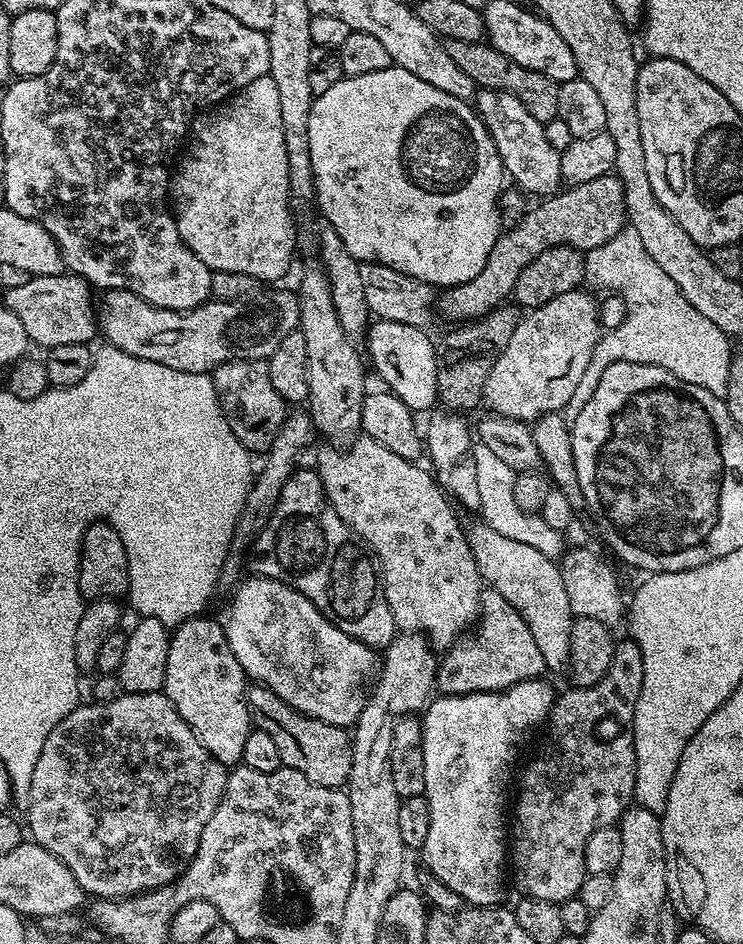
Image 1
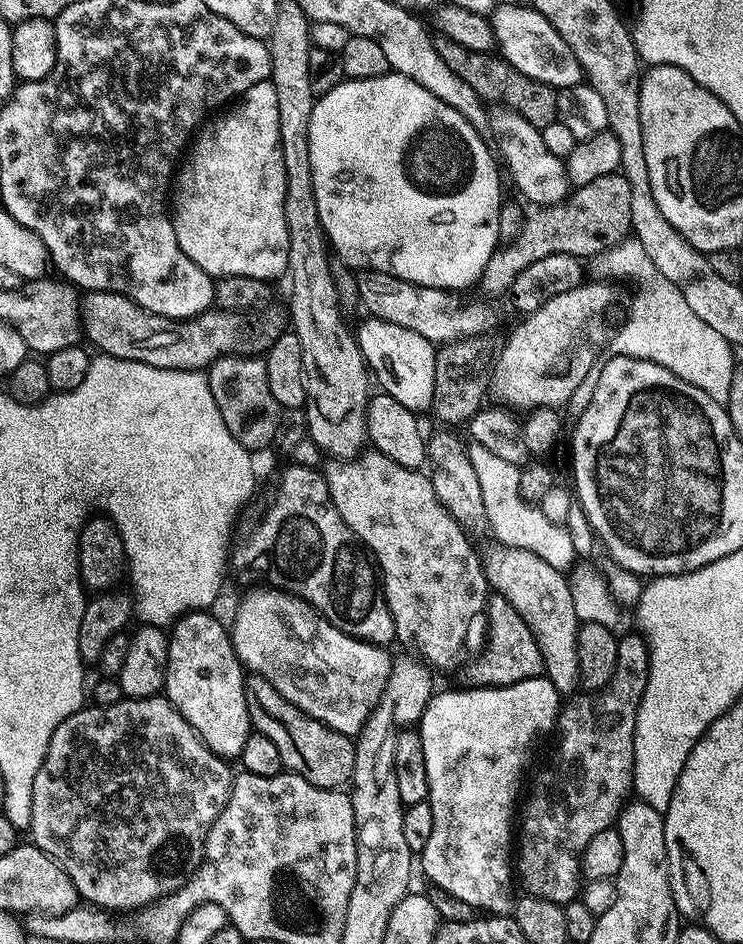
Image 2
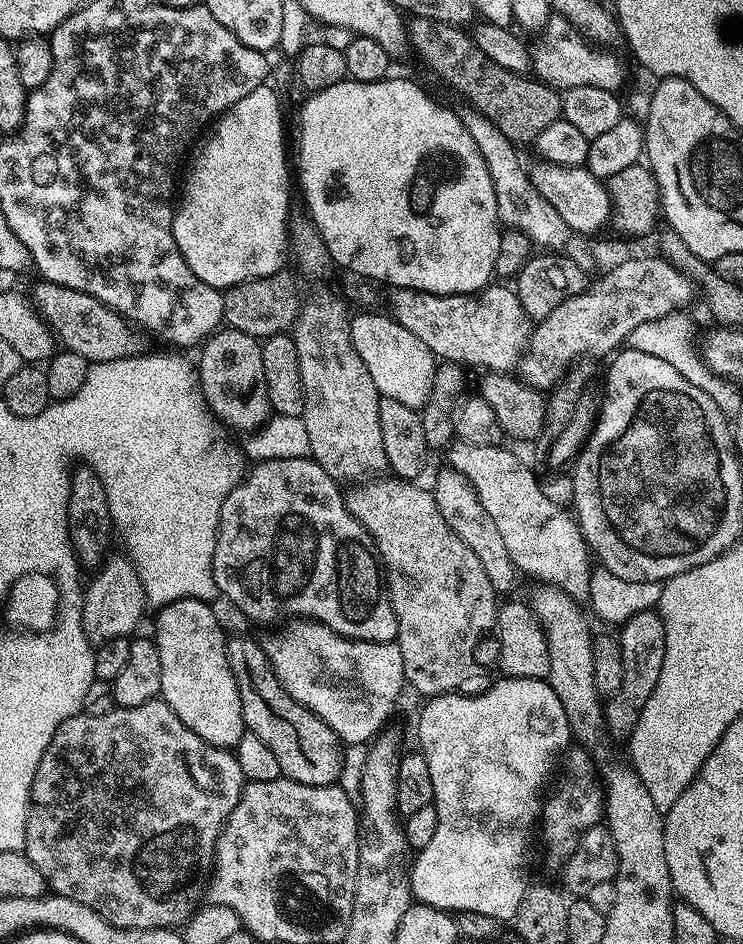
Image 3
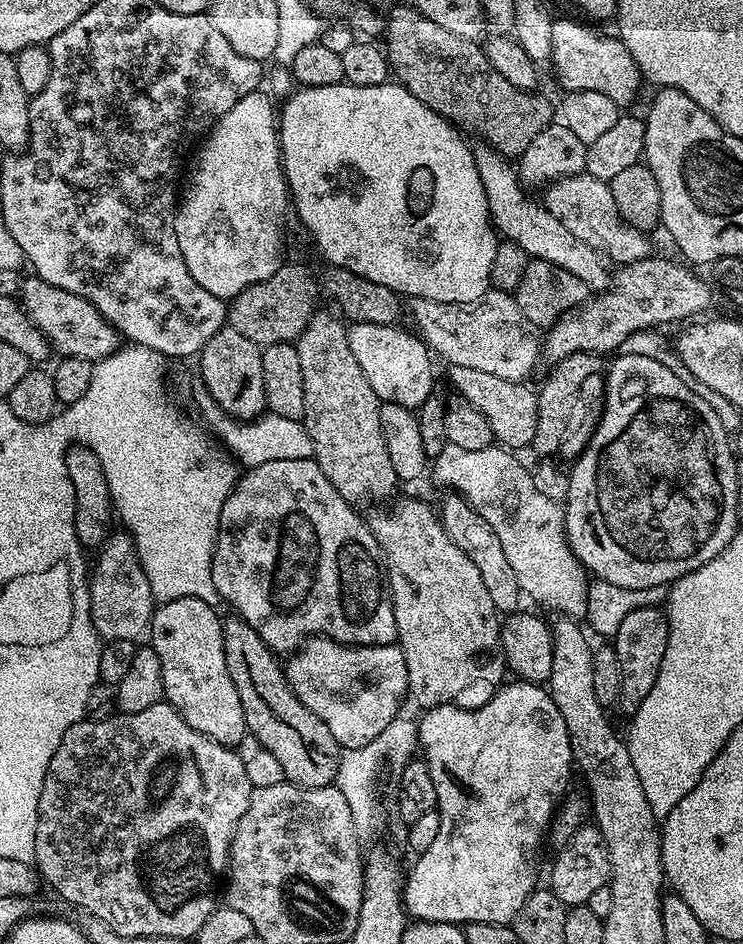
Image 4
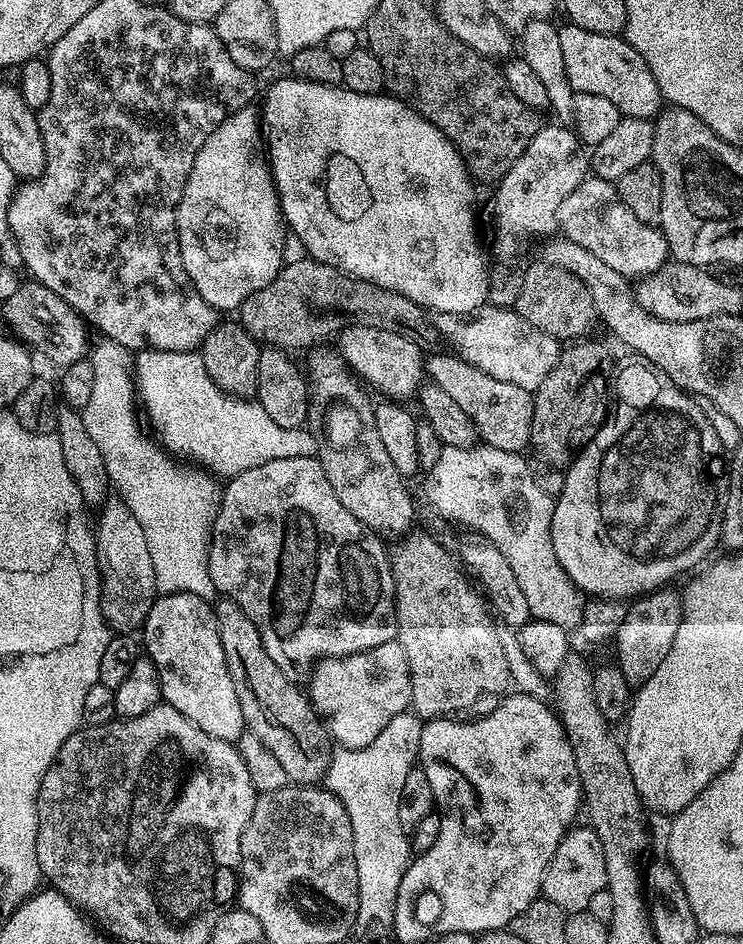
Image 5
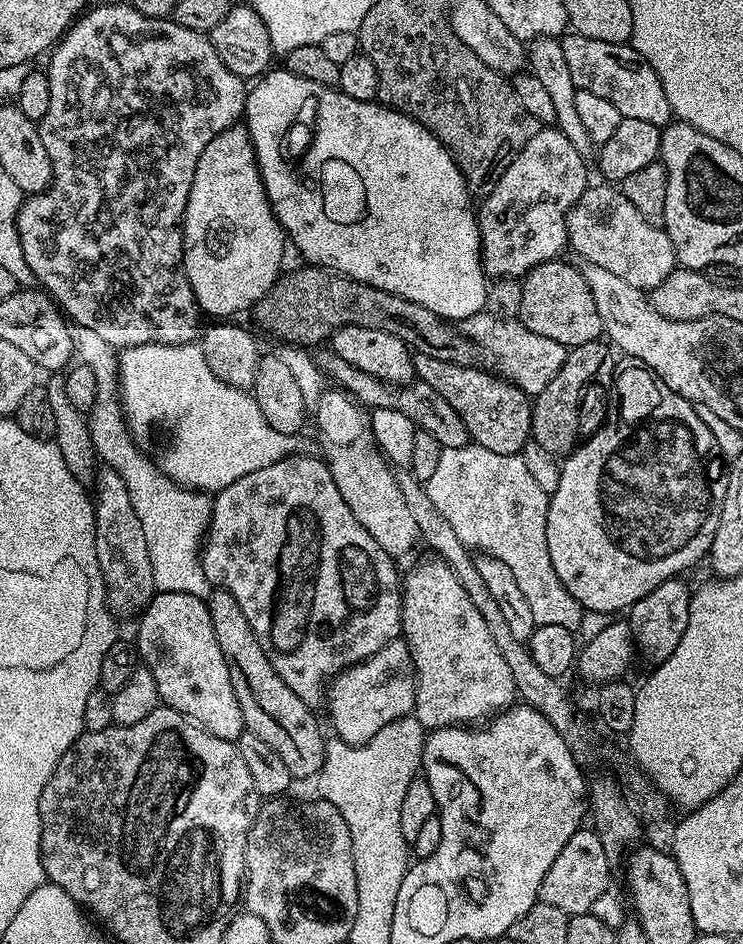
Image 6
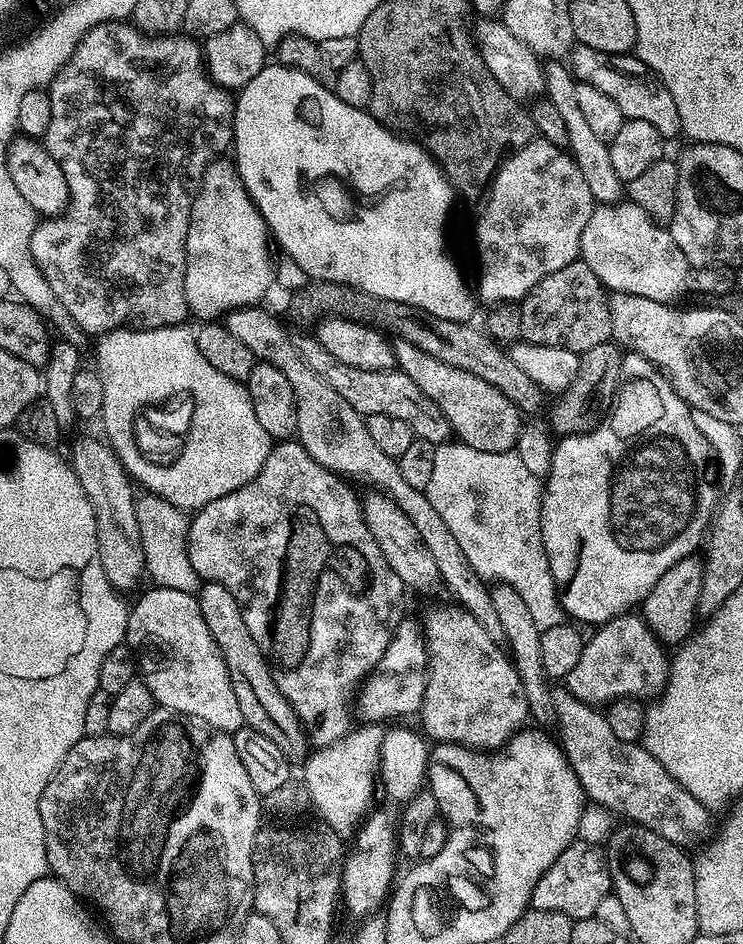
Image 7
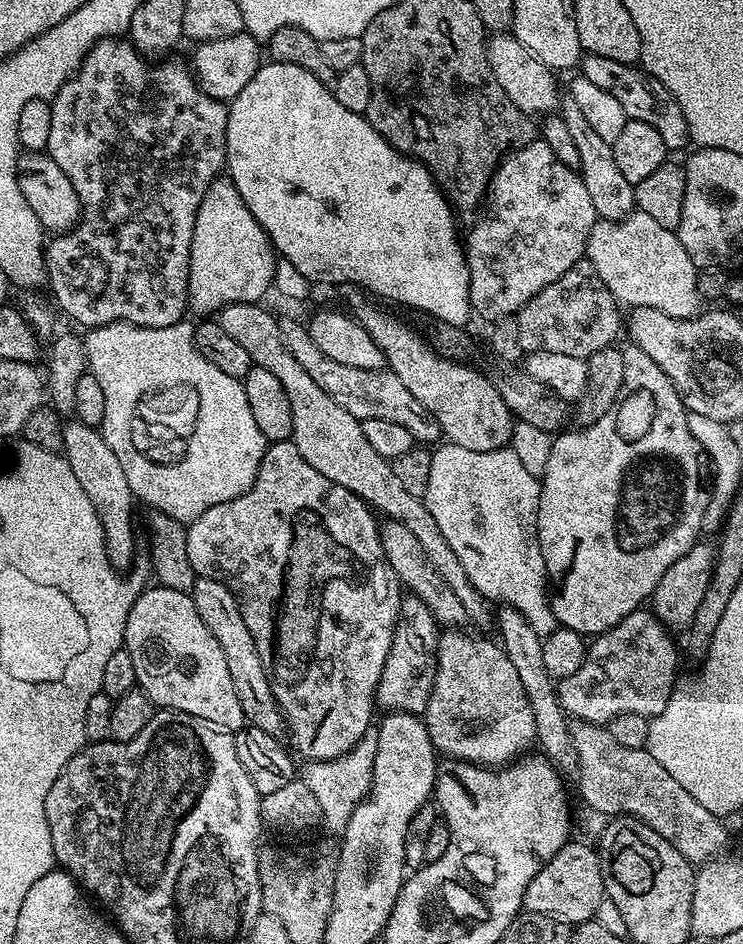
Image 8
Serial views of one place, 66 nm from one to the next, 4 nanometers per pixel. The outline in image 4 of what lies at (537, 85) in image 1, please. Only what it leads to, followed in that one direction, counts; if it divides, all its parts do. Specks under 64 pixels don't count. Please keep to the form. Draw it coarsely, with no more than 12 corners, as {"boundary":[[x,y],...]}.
{"boundary":[[418,10],[386,16],[391,75],[451,117],[452,96],[519,157],[554,120],[477,41]]}

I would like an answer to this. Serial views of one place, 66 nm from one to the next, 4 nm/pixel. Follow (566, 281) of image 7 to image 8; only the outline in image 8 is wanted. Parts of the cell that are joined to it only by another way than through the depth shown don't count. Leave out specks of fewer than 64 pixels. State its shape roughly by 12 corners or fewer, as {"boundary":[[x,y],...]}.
{"boundary":[[580,260],[515,317],[521,353],[617,343],[618,301]]}

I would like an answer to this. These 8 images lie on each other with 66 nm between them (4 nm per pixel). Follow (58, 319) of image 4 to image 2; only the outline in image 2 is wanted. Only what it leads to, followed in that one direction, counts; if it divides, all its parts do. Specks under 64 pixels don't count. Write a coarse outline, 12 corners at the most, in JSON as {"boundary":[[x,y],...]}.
{"boundary":[[85,291],[87,343],[187,372],[263,354],[286,331],[260,314],[168,320],[117,292]]}

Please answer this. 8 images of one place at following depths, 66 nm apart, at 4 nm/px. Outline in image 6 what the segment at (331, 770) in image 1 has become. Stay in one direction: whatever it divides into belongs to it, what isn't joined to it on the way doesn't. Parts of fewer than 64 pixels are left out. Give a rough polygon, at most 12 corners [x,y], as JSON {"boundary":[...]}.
{"boundary":[[234,594],[207,597],[245,729],[316,778],[326,737]]}

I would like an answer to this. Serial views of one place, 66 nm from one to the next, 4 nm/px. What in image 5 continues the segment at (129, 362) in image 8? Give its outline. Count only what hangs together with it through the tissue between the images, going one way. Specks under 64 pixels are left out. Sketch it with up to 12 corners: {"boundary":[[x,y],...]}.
{"boundary":[[137,351],[155,435],[217,477],[316,455],[217,388],[199,351]]}

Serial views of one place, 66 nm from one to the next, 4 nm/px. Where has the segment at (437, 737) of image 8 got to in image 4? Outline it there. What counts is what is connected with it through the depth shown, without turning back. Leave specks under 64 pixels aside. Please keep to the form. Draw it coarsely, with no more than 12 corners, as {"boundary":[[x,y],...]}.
{"boundary":[[437,509],[368,516],[410,700],[453,703],[501,617]]}

